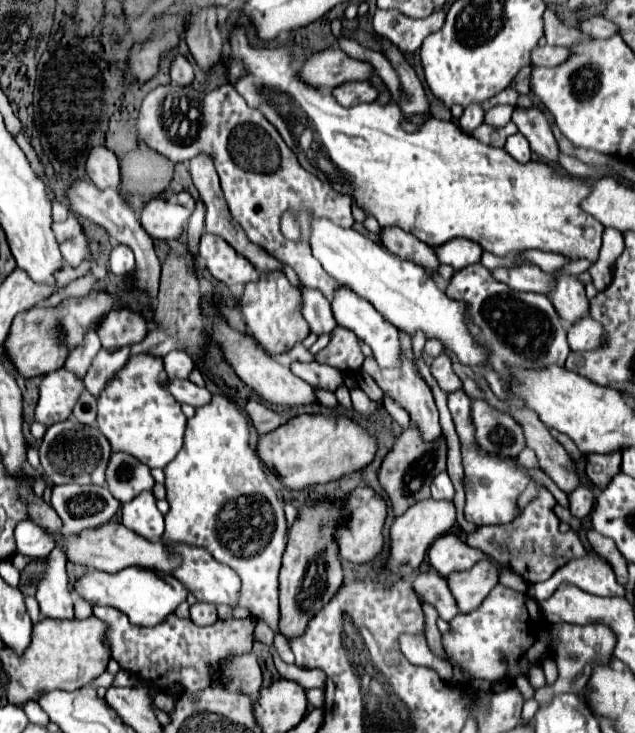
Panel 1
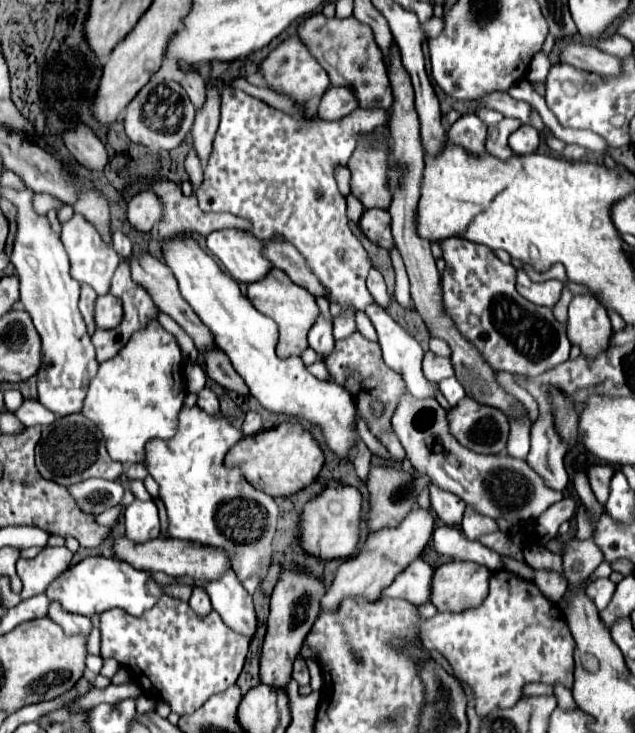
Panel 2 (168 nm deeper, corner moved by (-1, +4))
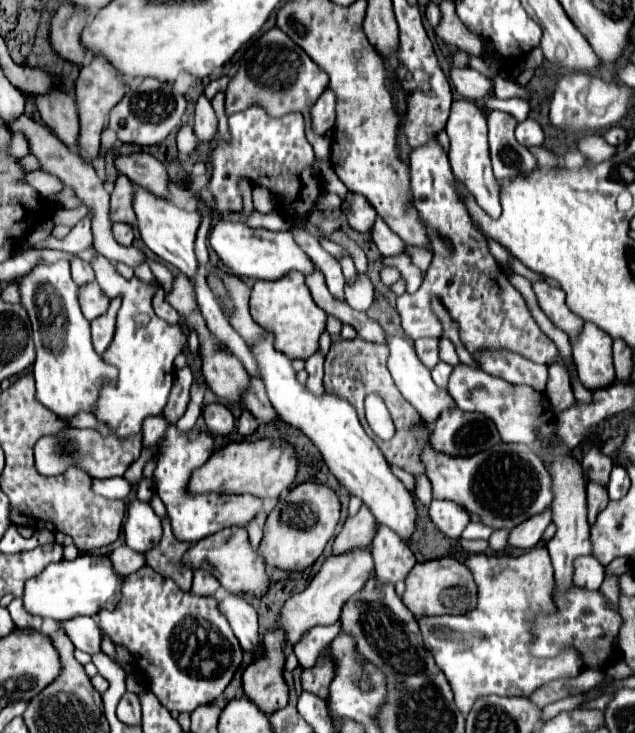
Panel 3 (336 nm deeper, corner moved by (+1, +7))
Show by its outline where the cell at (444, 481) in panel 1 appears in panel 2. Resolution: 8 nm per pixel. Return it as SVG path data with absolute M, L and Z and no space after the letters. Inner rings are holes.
M430 486L430 504L438 518L444 524L460 526L462 514L464 514L464 502L456 494L450 494L448 490L438 490L438 486Z

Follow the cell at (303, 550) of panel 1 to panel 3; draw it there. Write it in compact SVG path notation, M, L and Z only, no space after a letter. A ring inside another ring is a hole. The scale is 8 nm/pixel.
M270 629L264 637L264 657L252 661L242 673L242 693L260 711L272 715L288 705L288 687L282 677L284 635Z

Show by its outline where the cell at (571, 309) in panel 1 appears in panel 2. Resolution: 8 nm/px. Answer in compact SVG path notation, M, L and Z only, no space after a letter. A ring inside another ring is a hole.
M574 296L568 306L568 338L582 348L582 354L598 354L608 346L612 326L604 306L592 296Z

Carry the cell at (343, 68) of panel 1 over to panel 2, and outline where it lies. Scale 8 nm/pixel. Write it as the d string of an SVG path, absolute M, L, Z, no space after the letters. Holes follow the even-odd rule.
M288 38L284 44L280 44L276 50L270 52L270 56L262 62L260 70L264 72L264 78L268 86L280 88L284 94L292 96L298 102L306 102L314 96L322 96L328 88L328 74L324 68L316 62L316 58L310 54L306 44L300 38Z

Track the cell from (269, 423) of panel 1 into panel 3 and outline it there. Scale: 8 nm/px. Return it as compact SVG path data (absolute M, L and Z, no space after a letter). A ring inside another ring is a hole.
M244 409L242 415L240 415L240 419L238 419L238 433L242 437L248 437L248 435L252 435L258 429L258 425L260 425L258 419L248 409Z

